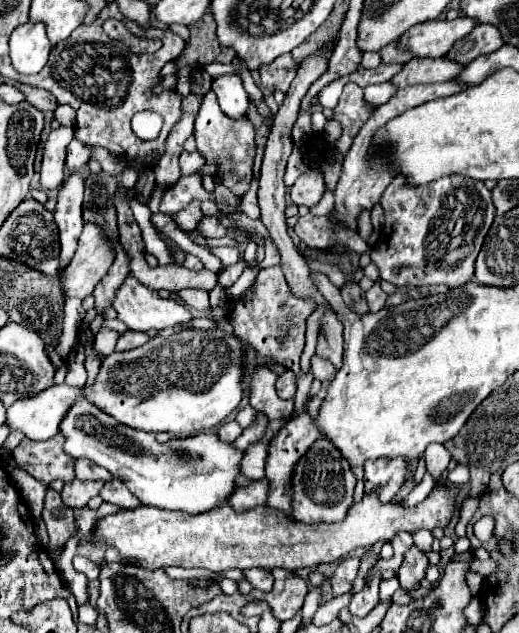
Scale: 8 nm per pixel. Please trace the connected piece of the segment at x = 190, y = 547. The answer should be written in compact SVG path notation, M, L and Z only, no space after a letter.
M438 485L420 505L404 509L396 503L382 505L378 501L378 493L364 495L360 503L352 505L346 519L332 523L332 525L306 525L300 521L288 519L282 511L274 511L272 507L254 507L244 513L232 511L226 503L220 507L214 507L210 511L204 511L202 515L186 515L182 511L166 511L150 505L140 505L136 509L124 509L116 515L108 515L104 519L98 519L92 533L92 543L102 543L108 547L118 549L124 565L136 565L142 569L164 569L170 565L176 567L204 567L210 571L224 571L224 569L250 569L250 567L262 567L262 569L288 569L298 571L304 567L318 567L322 563L334 563L346 555L350 555L358 547L370 547L378 541L390 541L398 531L414 533L418 529L434 529L434 527L446 527L450 523L454 501L458 497L460 489Z

